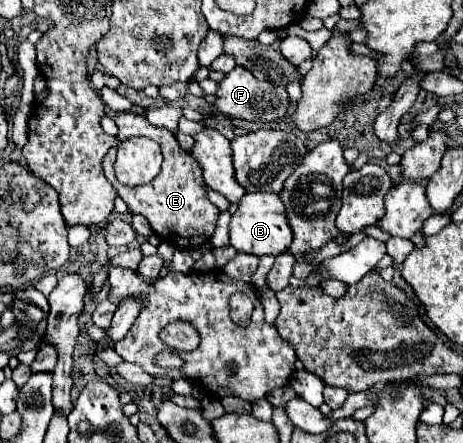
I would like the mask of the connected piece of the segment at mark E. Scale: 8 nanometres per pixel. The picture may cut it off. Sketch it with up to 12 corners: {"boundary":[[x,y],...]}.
{"boundary":[[145,114],[113,116],[119,140],[147,136],[163,168],[143,186],[107,180],[153,232],[179,248],[213,236],[219,218],[193,154]]}

